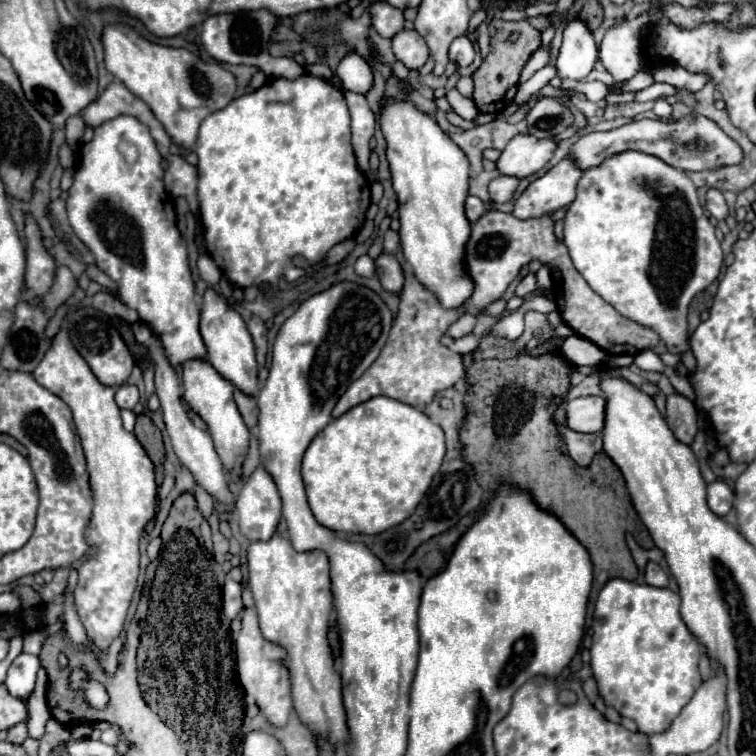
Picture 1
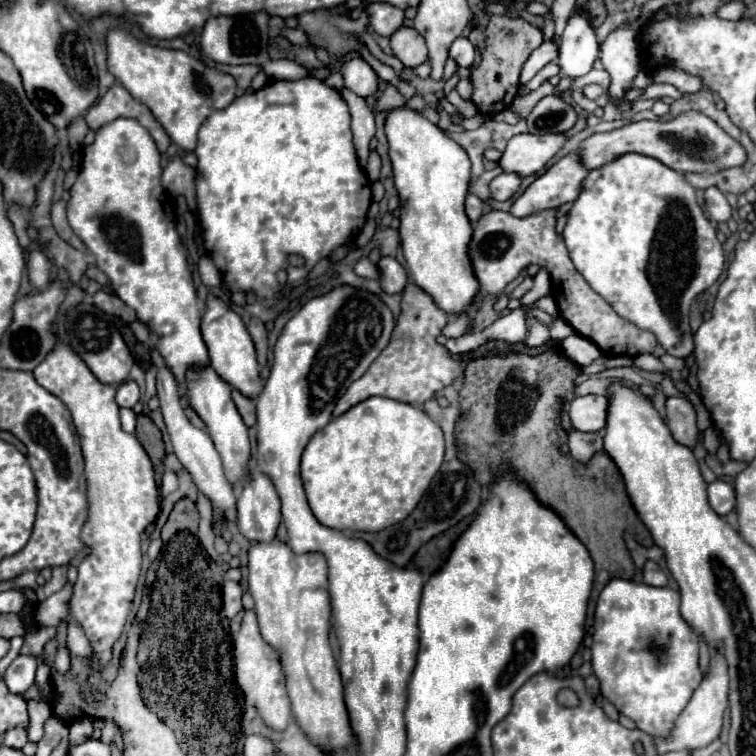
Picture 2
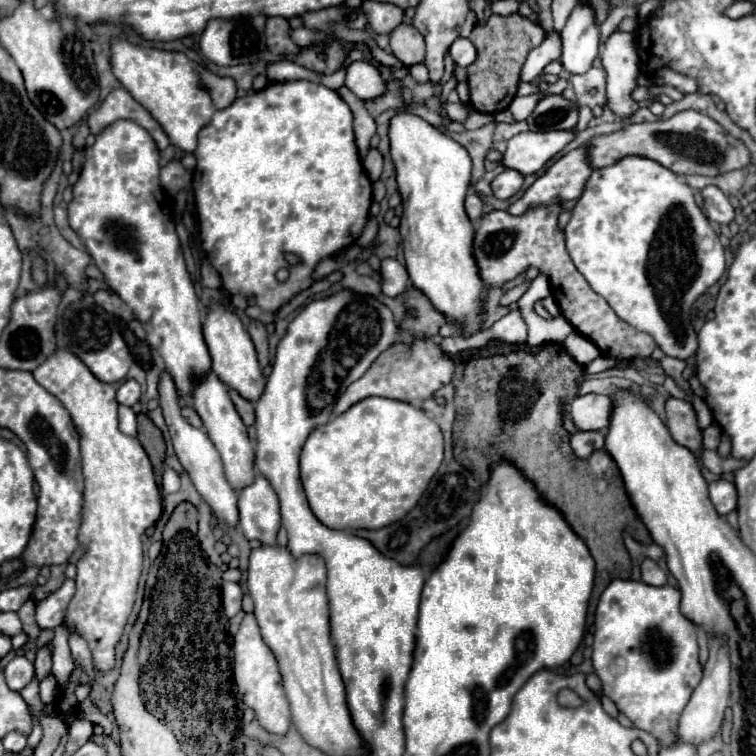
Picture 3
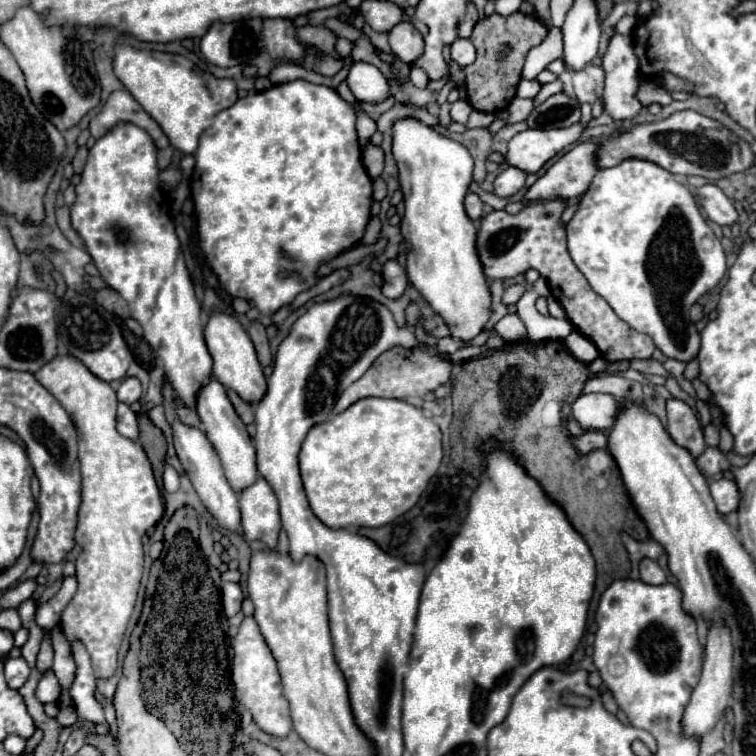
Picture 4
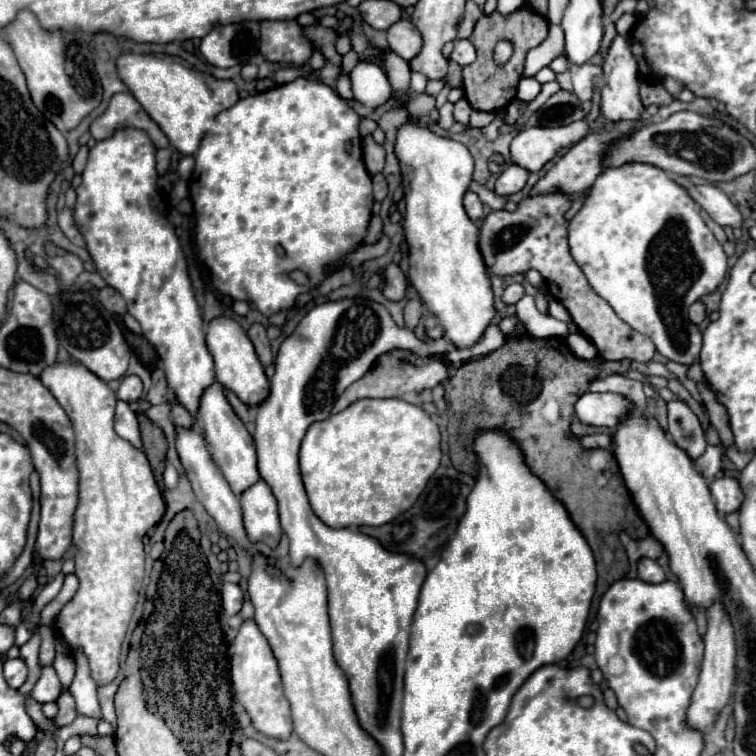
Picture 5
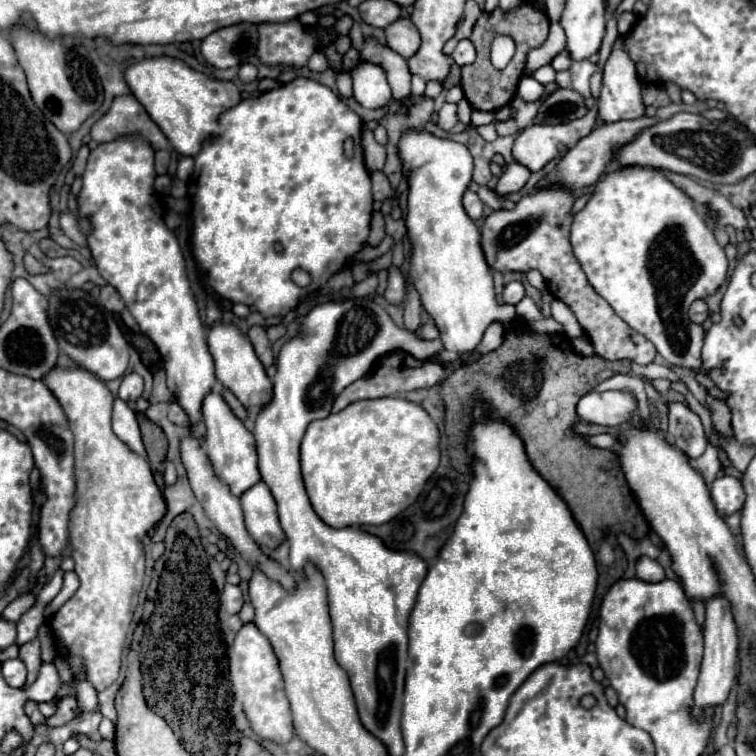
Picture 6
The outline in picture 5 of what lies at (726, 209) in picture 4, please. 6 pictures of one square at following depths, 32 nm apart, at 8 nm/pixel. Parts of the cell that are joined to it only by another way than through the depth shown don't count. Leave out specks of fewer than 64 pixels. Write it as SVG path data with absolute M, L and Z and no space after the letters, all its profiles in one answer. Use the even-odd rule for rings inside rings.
M674 176L674 180L688 190L688 194L694 198L694 202L698 206L702 206L714 222L718 222L720 226L742 228L744 220L742 220L740 210L716 186L696 186L686 176Z

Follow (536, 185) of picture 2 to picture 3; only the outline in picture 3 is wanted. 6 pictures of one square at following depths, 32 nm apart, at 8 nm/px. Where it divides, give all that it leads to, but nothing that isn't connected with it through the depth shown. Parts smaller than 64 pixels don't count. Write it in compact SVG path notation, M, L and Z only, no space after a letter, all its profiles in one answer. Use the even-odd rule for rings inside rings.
M580 146L576 150L570 150L568 154L564 154L560 160L556 160L528 190L526 194L516 200L514 204L508 206L508 212L510 214L524 214L528 208L534 208L534 206L548 206L548 204L562 204L562 202L568 202L568 200L576 200L582 192L584 192L584 186L588 182L592 174L592 166L590 166L590 160L588 160L588 148L586 146Z

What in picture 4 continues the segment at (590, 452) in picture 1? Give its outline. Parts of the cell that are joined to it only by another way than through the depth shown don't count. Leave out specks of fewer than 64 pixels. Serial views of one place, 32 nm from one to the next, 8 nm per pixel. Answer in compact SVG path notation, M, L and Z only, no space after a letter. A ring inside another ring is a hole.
M584 432L582 436L574 438L574 446L582 454L588 454L596 448L606 448L606 444L608 444L608 436L604 432Z

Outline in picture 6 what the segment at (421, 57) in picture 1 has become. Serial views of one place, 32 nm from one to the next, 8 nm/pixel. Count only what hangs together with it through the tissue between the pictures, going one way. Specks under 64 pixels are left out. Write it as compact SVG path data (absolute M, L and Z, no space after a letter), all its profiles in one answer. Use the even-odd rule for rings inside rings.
M408 18L394 20L386 30L386 46L404 58L410 58L420 48L420 34Z

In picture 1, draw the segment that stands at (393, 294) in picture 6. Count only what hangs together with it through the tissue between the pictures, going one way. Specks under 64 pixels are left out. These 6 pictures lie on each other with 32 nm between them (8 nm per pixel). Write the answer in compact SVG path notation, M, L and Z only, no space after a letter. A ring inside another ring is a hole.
M382 254L376 260L376 272L378 272L382 288L386 292L400 292L402 290L402 286L404 286L404 272L402 272L402 266L398 264L398 260L394 256Z

